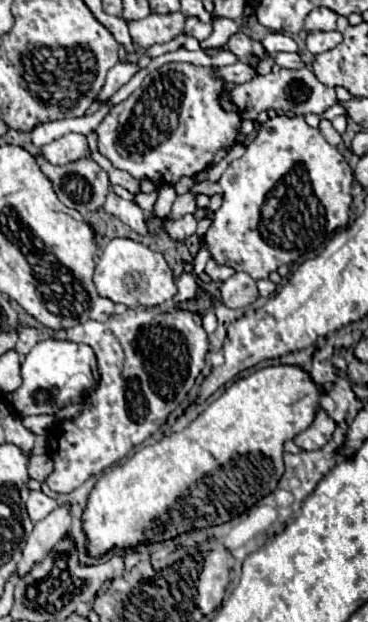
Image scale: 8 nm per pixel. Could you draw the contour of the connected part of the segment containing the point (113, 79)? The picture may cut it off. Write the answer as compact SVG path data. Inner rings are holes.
M119 62L119 64L115 64L115 66L107 72L107 80L105 80L105 84L103 84L103 88L101 88L97 100L99 100L99 102L105 102L107 98L111 98L123 84L127 84L127 82L133 78L133 74L135 74L137 70L139 70L137 64L129 64L129 62Z

